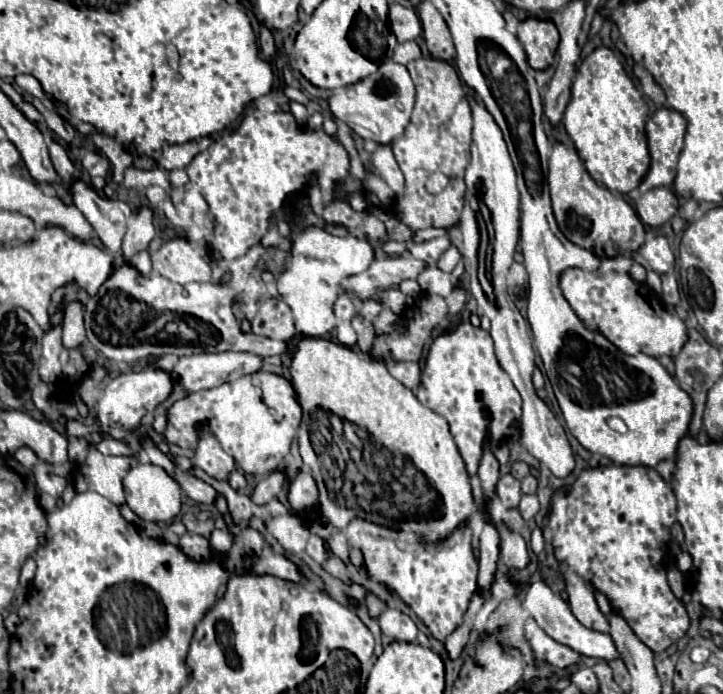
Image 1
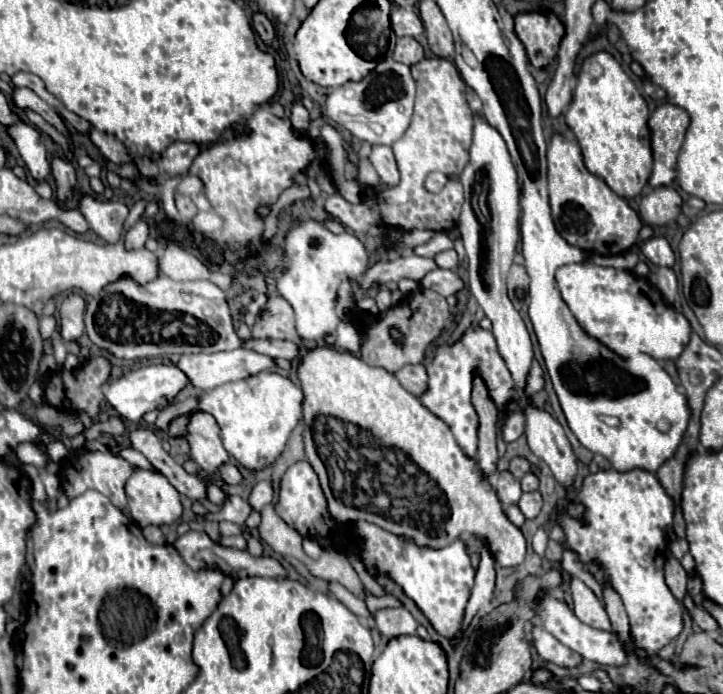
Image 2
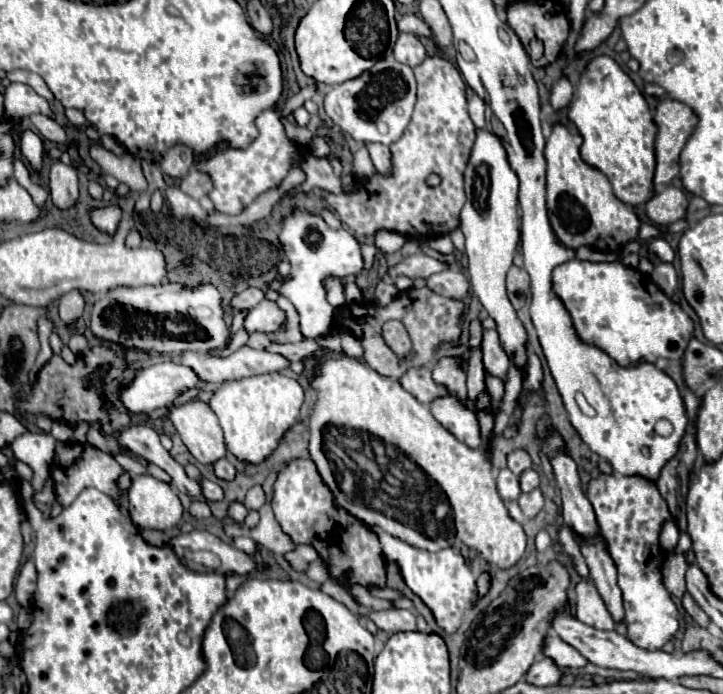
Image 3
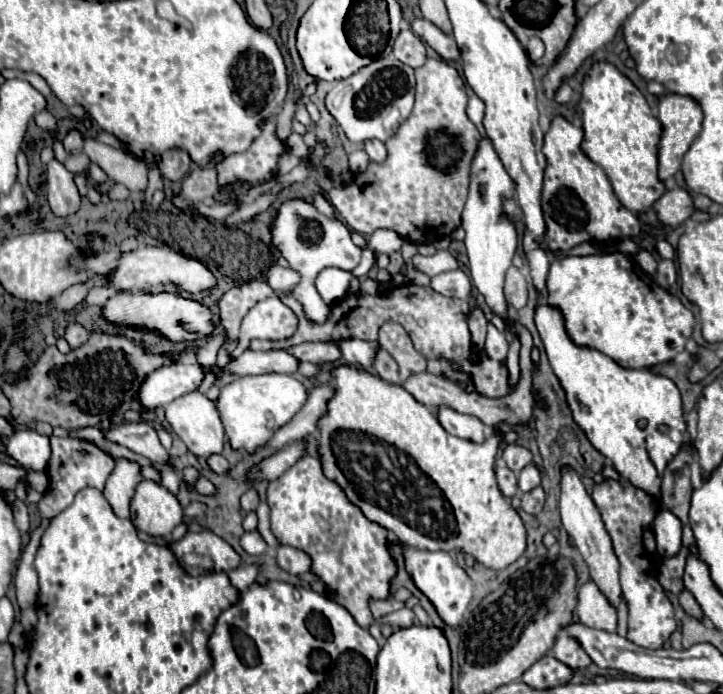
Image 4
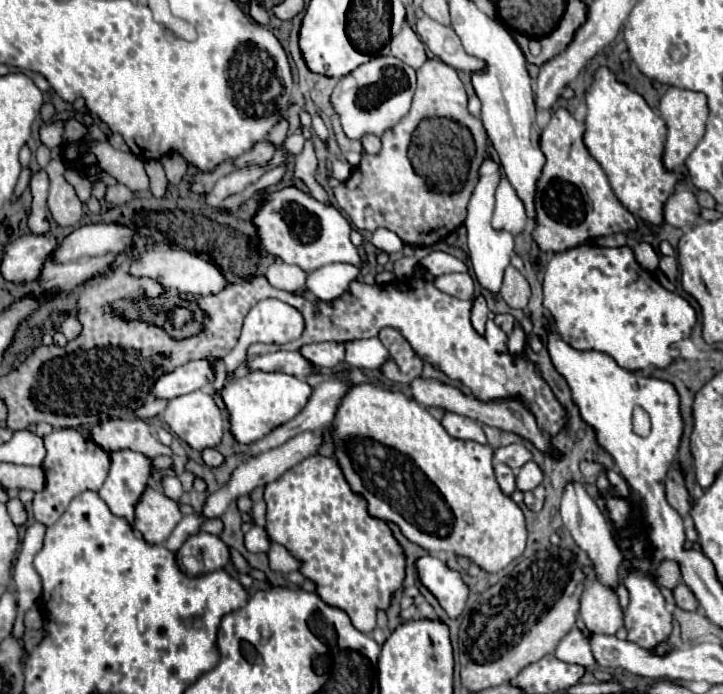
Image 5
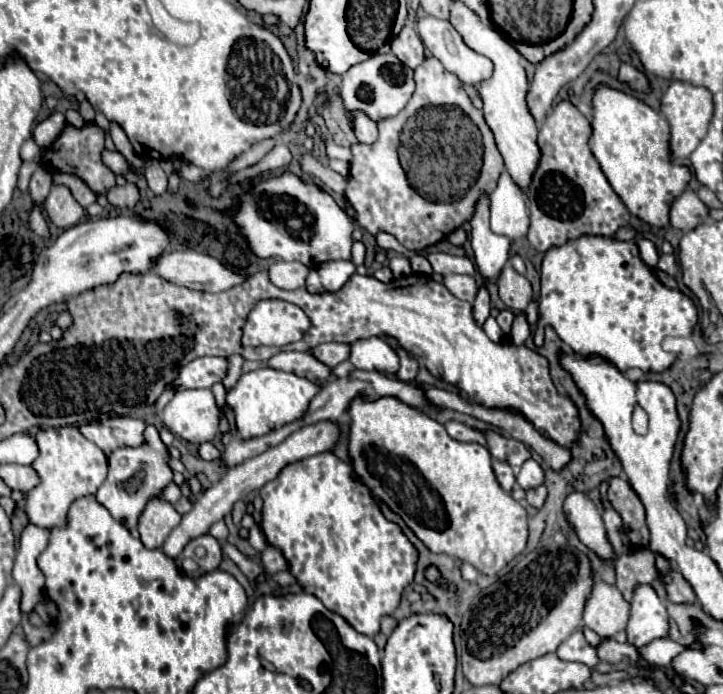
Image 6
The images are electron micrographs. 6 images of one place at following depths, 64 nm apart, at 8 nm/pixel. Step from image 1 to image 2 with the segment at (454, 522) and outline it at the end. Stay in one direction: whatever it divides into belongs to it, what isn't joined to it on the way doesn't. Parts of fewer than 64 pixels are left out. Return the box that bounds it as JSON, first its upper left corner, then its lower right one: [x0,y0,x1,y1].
[298,346,526,568]

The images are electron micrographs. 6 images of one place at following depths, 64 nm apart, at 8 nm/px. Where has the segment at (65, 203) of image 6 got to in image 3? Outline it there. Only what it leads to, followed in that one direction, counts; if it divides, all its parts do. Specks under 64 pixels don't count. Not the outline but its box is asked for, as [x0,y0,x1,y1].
[50,160,78,208]

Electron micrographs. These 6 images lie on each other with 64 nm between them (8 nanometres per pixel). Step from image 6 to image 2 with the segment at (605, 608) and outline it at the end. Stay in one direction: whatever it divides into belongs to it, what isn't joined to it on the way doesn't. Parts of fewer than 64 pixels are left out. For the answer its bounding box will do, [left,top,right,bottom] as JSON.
[570,576,610,630]

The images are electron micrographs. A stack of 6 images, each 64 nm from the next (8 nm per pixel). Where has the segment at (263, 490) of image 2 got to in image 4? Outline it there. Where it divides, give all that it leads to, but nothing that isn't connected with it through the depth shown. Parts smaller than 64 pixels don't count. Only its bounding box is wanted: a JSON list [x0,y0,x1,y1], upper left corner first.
[240,488,260,512]

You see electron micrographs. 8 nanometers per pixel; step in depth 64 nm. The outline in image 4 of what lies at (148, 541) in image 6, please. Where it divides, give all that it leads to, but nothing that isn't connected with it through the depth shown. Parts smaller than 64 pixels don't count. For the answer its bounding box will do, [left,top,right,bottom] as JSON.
[130,480,182,536]

